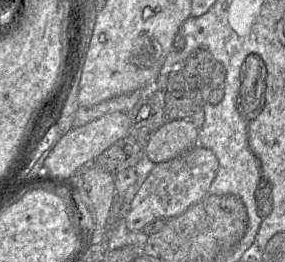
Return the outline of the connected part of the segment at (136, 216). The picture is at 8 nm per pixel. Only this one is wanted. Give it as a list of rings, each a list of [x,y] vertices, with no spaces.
[[[201,145],[169,161],[156,164],[131,202],[126,216],[127,228],[133,232],[141,232],[147,224],[156,219],[170,219],[181,215],[209,194],[217,169],[216,155]]]

